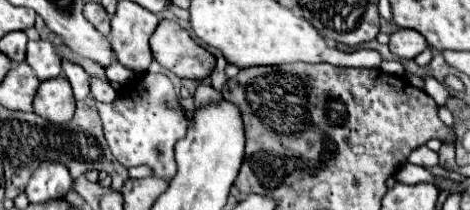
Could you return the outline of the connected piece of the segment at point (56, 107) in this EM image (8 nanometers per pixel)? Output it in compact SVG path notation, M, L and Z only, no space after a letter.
M65 77L43 81L33 99L33 109L39 117L51 123L65 123L73 119L75 99L73 99L69 81Z

